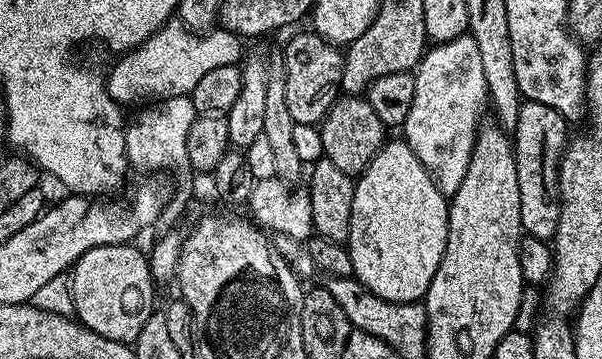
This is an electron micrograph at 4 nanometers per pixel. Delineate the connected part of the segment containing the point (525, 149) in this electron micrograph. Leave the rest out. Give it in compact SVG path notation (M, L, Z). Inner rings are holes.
M539 101L522 102L517 118L517 127L511 133L513 156L515 157L515 173L519 177L519 213L521 214L521 230L525 235L536 239L552 240L559 225L561 216L561 196L557 190L561 156L565 154L567 146L567 124L551 105L541 105Z

